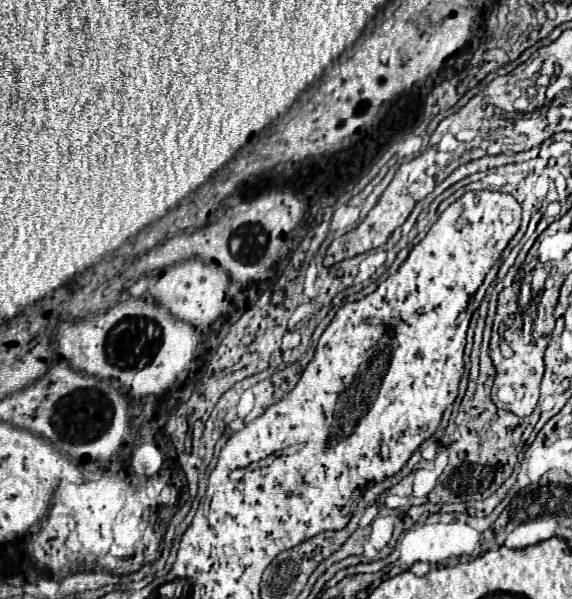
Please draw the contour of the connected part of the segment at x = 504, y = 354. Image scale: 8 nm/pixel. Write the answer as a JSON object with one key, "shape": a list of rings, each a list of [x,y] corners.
{"shape":[[[496,322],[496,330],[492,334],[490,340],[490,358],[492,364],[496,368],[496,378],[494,378],[494,386],[492,386],[492,402],[502,408],[502,410],[510,410],[516,416],[530,416],[538,396],[540,396],[540,382],[542,382],[542,374],[544,374],[544,350],[550,342],[550,334],[544,336],[506,336],[502,332],[498,332],[498,322]]]}

